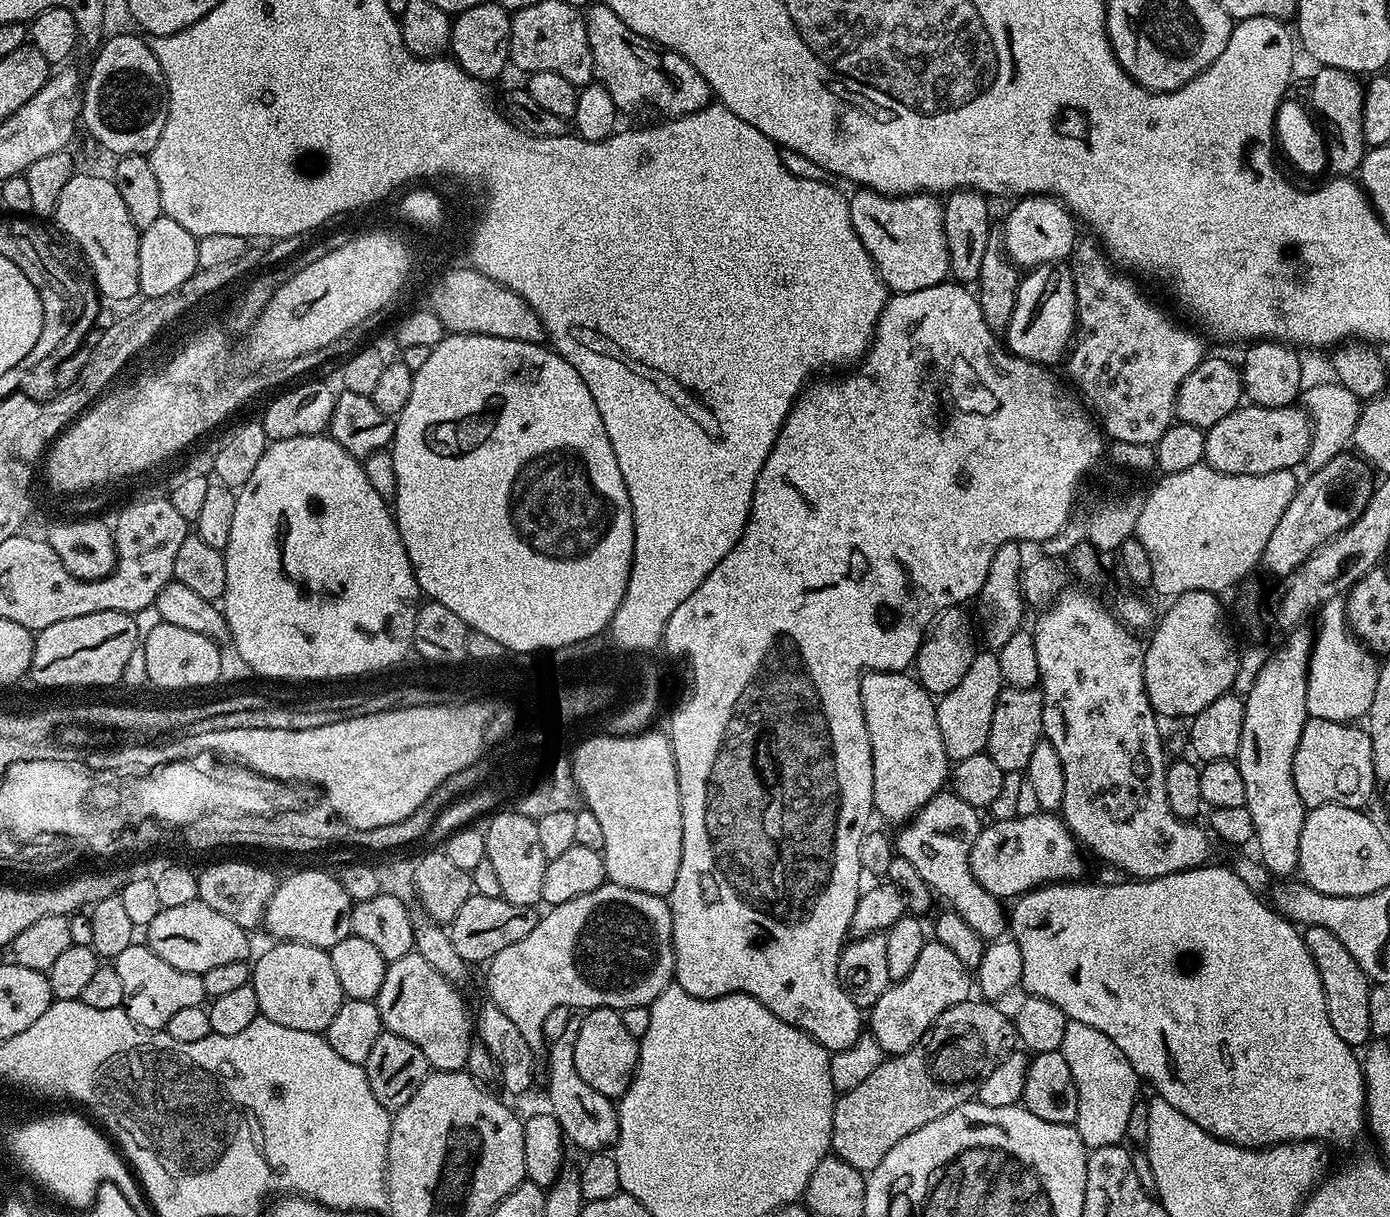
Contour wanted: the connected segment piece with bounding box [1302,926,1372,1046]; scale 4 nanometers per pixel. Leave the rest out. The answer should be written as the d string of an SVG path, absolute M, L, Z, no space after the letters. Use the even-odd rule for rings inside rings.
M1322 926L1305 927L1302 935L1306 950L1314 958L1314 966L1318 966L1318 974L1322 978L1322 990L1326 994L1326 1010L1330 1014L1330 1023L1342 1042L1353 1046L1367 1045L1372 1031L1370 1030L1370 990L1372 984L1368 976L1354 962L1350 950L1330 934Z

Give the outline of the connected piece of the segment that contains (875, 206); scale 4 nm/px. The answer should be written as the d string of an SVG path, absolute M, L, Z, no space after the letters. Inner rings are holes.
M873 188L853 191L848 201L850 218L866 254L874 262L878 274L884 279L885 288L893 293L926 290L926 286L938 286L949 279L950 254L946 246L944 229L944 205L939 195L930 192L910 192L907 196L884 196Z

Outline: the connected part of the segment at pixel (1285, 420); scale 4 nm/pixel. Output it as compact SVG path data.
M1303 407L1235 408L1222 422L1204 433L1205 452L1203 463L1222 474L1270 474L1278 470L1292 470L1305 463L1308 447L1312 445L1312 421Z

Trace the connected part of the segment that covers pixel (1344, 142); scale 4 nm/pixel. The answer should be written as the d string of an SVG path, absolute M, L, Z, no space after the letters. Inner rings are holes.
M1323 66L1317 67L1315 70L1317 72L1316 77L1312 80L1313 105L1311 104L1311 107L1314 109L1315 115L1326 125L1328 135L1326 140L1328 145L1327 171L1333 177L1344 178L1355 173L1364 160L1366 145L1362 130L1362 106L1364 105L1365 85L1359 84L1356 81L1359 79L1346 70Z

